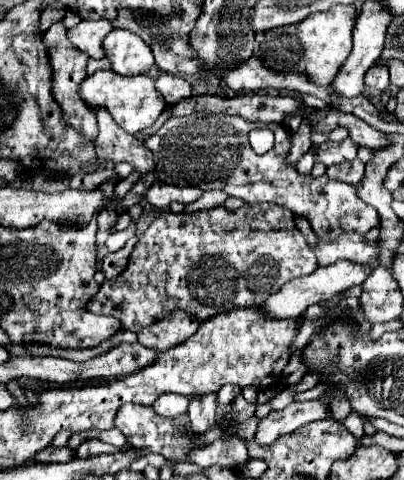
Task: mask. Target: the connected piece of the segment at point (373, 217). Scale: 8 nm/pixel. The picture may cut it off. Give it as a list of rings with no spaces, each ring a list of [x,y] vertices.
[[[222,114],[172,116],[156,134],[144,140],[144,146],[152,150],[156,178],[164,184],[222,190],[248,204],[272,202],[286,206],[294,214],[306,216],[316,234],[340,234],[342,230],[358,230],[364,234],[380,226],[378,210],[364,204],[354,194],[352,184],[330,180],[328,176],[302,176],[294,166],[286,166],[290,132],[284,130],[282,124],[274,126],[274,148],[262,156],[258,156],[248,144],[250,130],[250,122]]]

